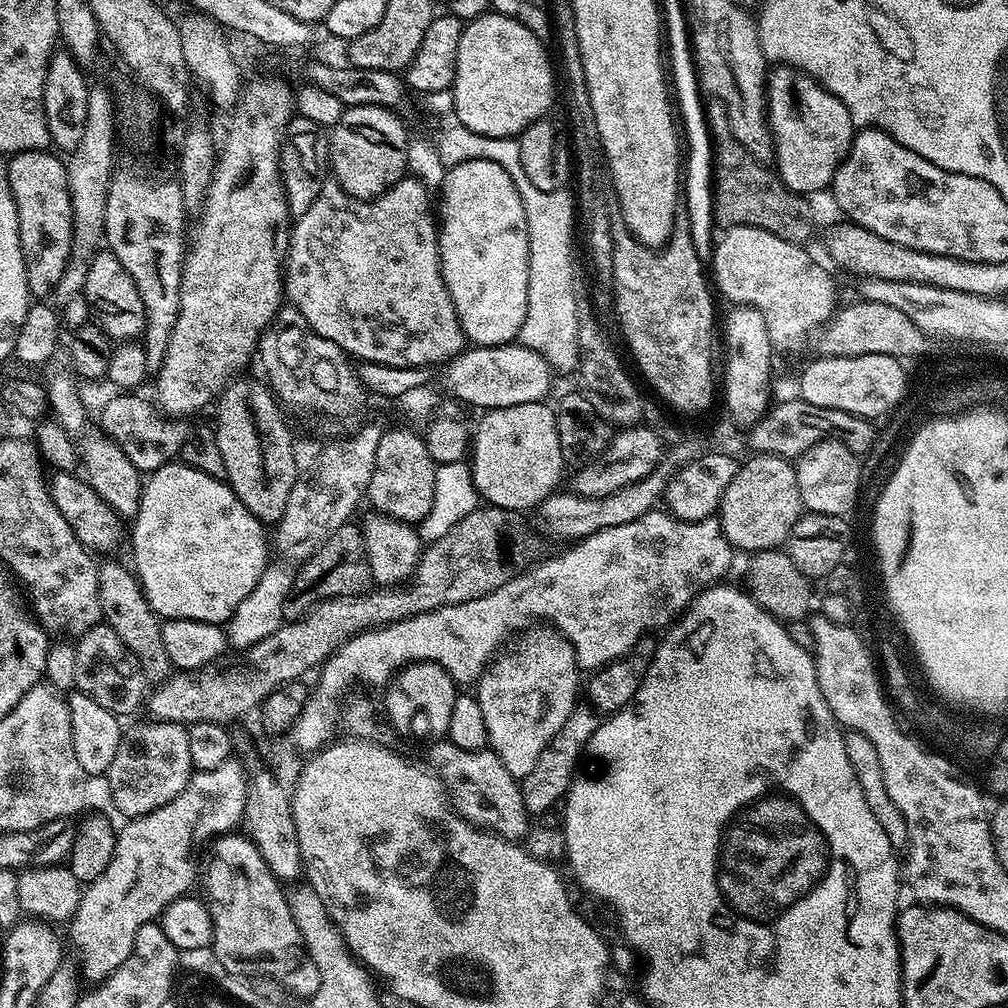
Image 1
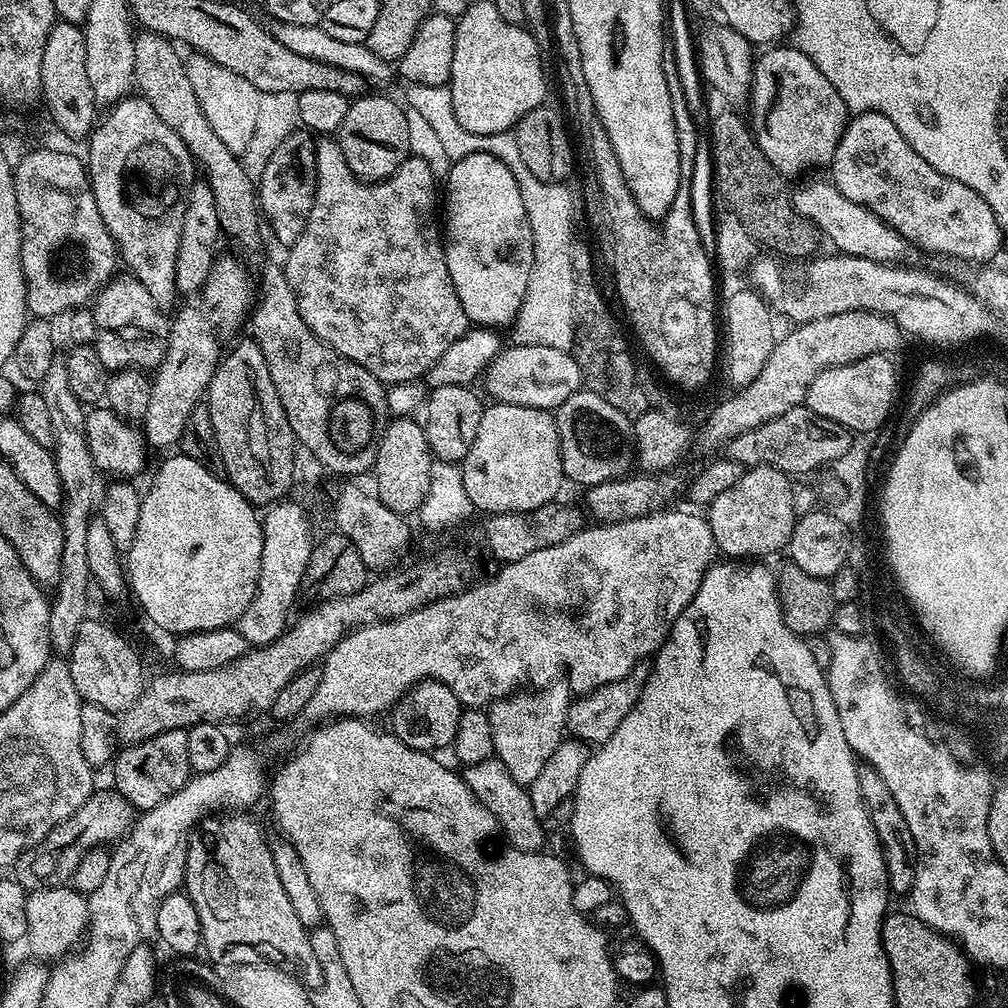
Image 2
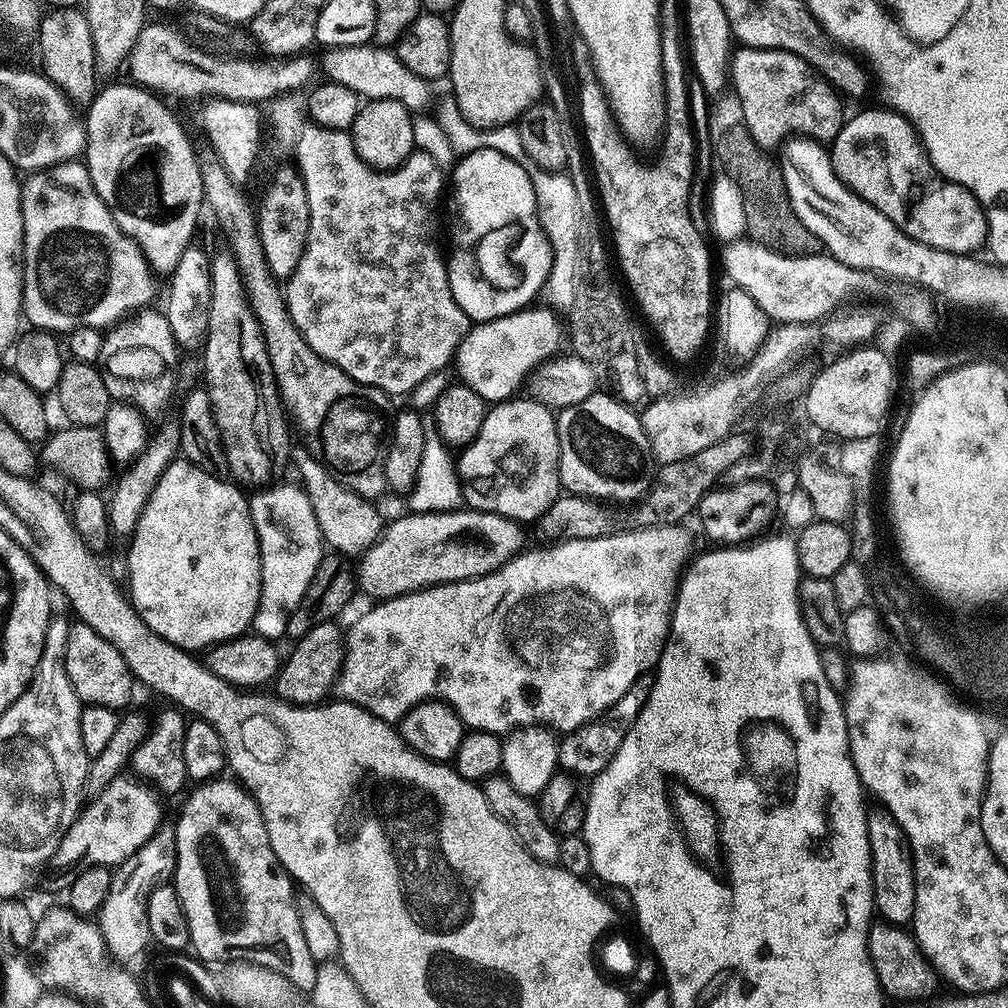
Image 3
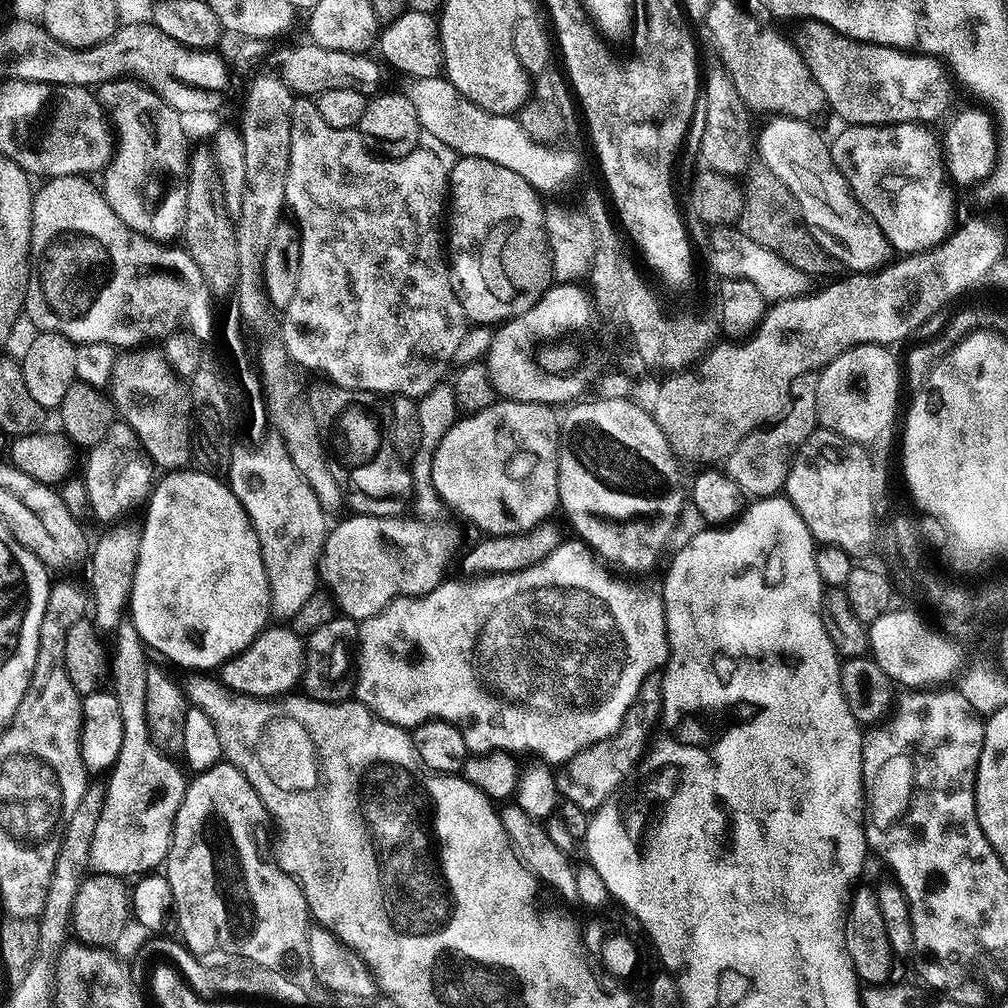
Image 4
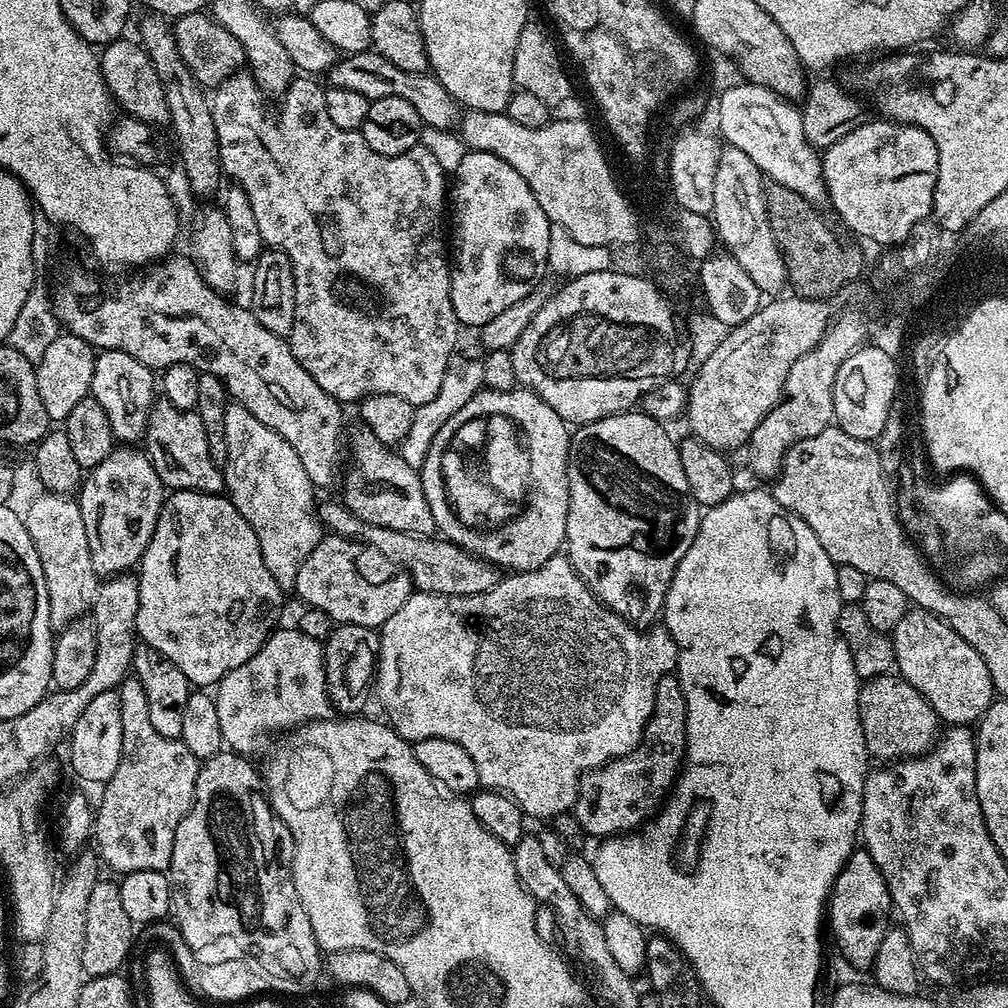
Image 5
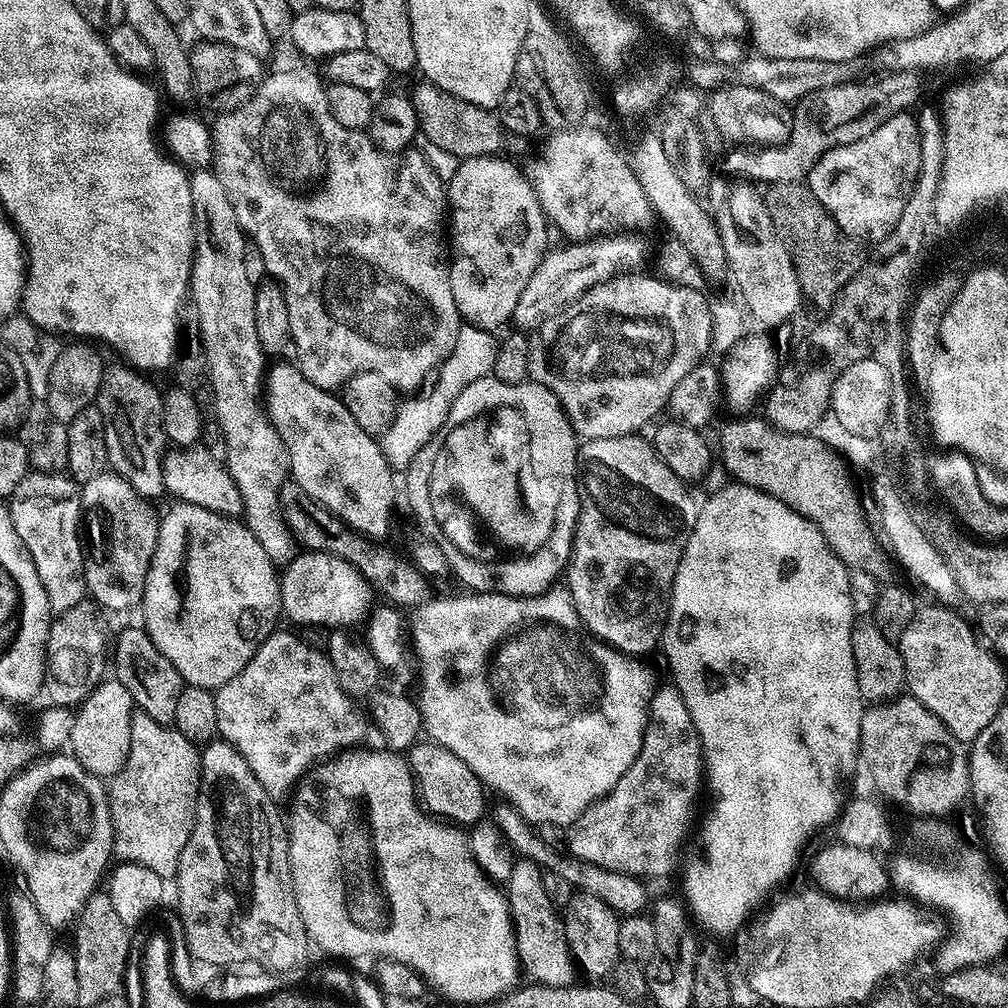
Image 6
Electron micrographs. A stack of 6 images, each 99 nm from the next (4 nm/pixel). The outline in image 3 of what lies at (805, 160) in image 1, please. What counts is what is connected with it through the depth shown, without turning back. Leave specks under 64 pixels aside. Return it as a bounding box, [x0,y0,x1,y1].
[730,47,846,150]

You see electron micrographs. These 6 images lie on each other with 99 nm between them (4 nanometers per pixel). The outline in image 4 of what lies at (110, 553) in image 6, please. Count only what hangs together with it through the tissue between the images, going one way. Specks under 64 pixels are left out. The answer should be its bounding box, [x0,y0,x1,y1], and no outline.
[82,422,154,526]

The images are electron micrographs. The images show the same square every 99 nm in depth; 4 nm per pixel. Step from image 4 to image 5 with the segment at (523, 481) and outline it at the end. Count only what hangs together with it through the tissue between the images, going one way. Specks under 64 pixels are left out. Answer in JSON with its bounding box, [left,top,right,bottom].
[424,390,569,570]

